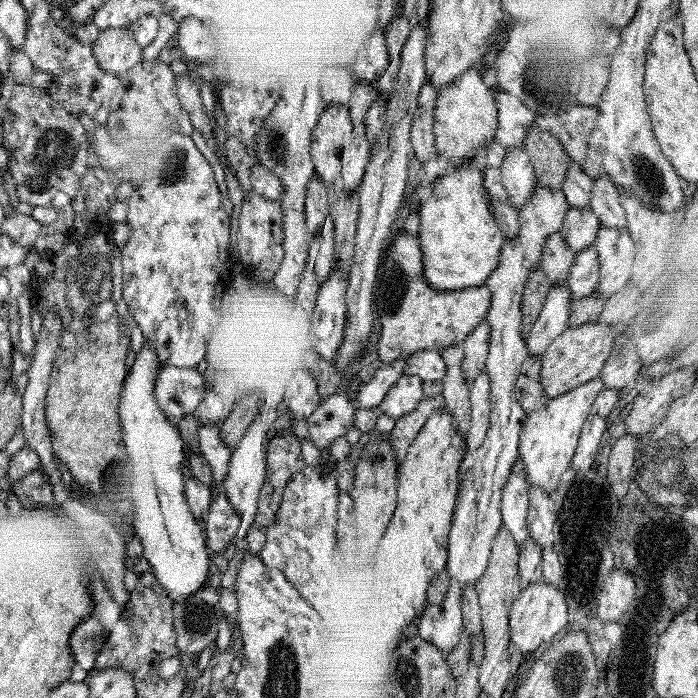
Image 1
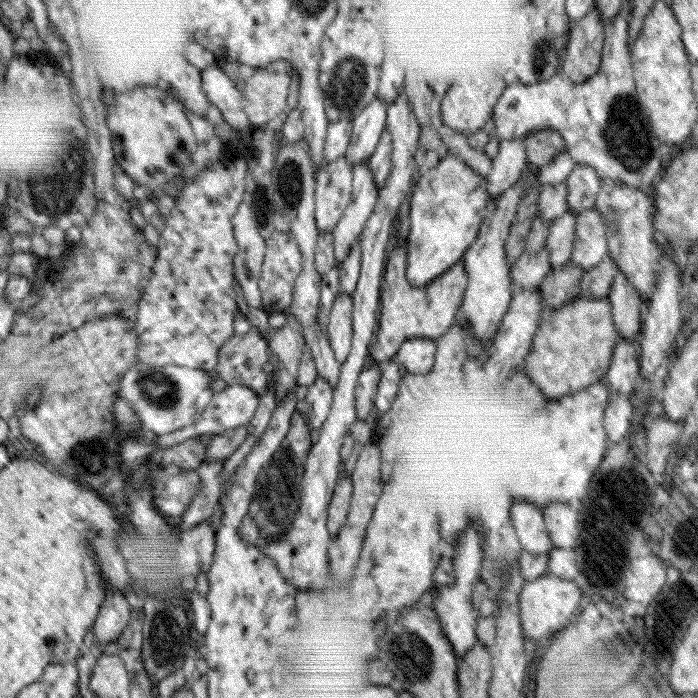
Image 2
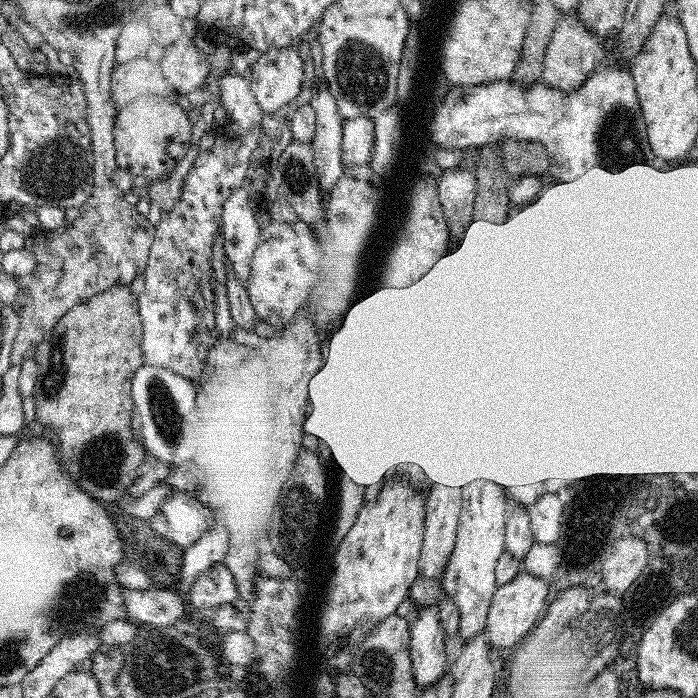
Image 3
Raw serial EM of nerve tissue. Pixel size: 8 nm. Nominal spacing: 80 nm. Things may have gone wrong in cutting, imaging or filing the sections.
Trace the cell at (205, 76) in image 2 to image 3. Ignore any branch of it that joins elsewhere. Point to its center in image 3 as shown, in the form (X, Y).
(177, 306)

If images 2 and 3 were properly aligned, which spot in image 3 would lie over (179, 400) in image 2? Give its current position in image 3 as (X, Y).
(178, 420)

